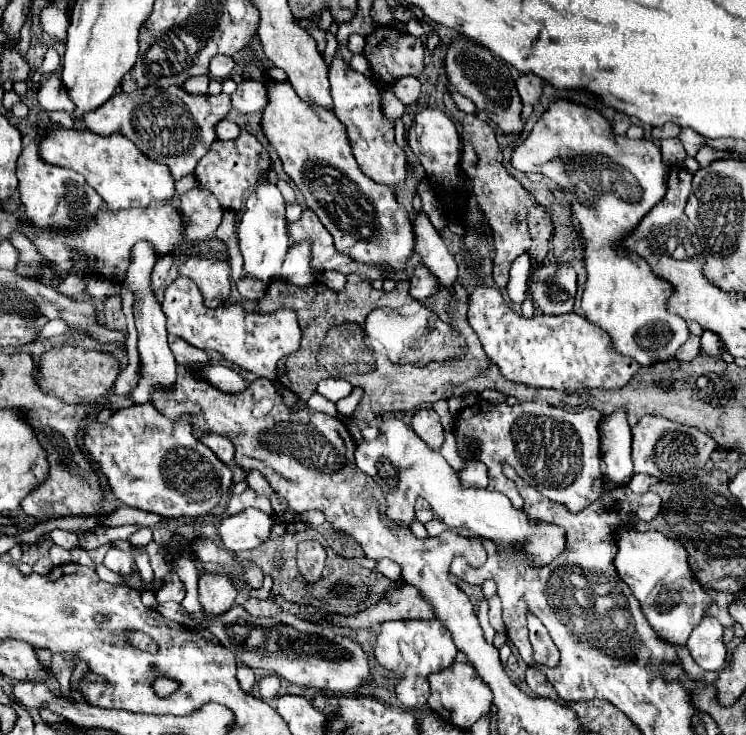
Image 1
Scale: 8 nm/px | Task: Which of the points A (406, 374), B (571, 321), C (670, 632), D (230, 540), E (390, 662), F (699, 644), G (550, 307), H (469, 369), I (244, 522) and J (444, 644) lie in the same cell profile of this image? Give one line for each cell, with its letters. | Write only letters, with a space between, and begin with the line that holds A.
A H
B
C
D I
E J
F
G

